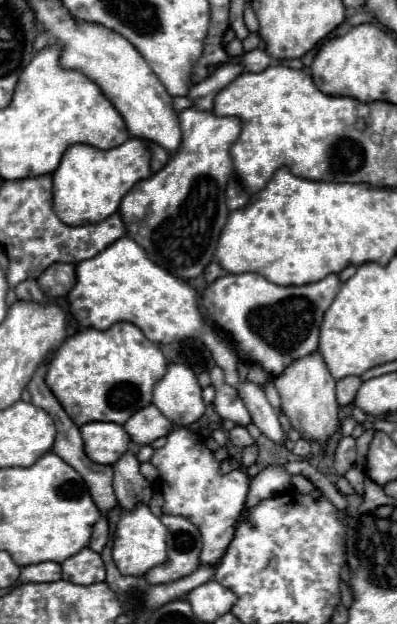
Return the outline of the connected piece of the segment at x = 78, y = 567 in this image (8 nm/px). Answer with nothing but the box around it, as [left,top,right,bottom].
[62,547,106,585]

